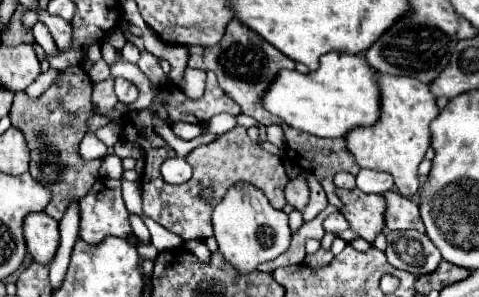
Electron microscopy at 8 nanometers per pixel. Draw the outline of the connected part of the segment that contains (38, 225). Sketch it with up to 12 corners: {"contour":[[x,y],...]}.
{"contour":[[46,212],[24,220],[24,238],[38,264],[50,264],[60,244],[58,222]]}

